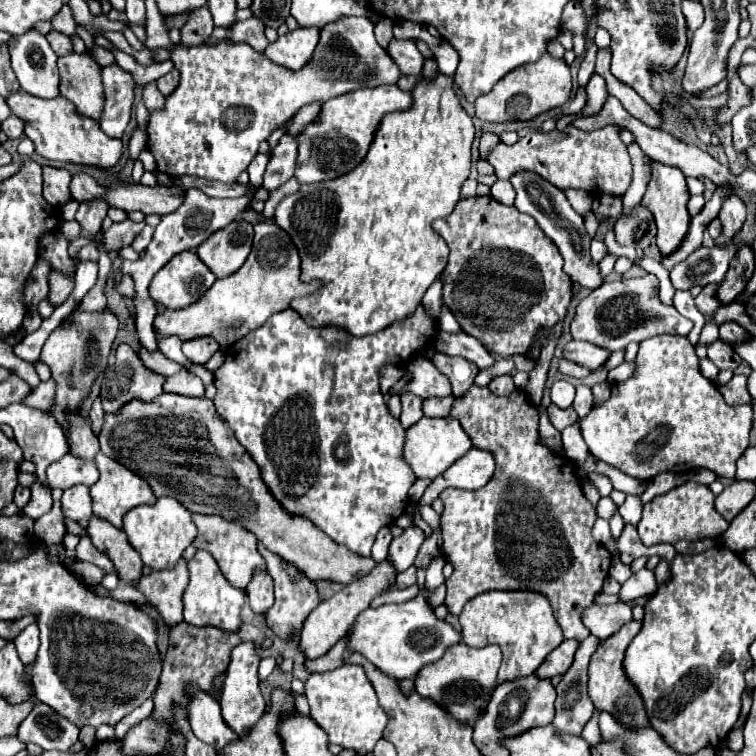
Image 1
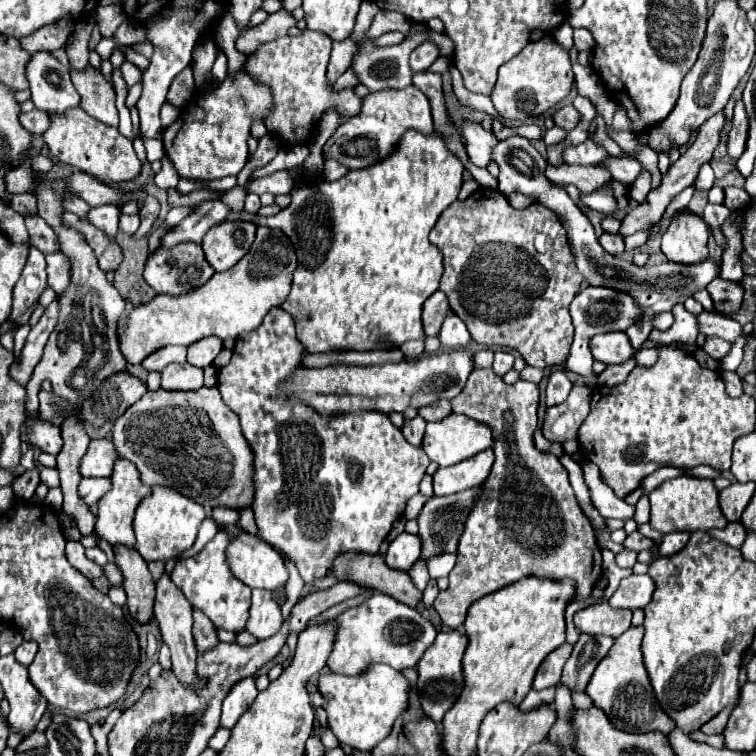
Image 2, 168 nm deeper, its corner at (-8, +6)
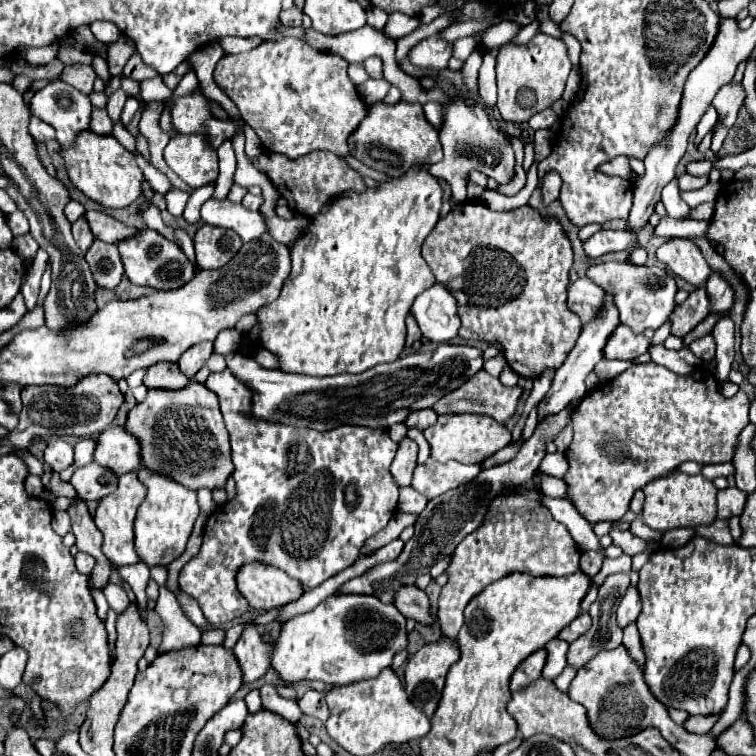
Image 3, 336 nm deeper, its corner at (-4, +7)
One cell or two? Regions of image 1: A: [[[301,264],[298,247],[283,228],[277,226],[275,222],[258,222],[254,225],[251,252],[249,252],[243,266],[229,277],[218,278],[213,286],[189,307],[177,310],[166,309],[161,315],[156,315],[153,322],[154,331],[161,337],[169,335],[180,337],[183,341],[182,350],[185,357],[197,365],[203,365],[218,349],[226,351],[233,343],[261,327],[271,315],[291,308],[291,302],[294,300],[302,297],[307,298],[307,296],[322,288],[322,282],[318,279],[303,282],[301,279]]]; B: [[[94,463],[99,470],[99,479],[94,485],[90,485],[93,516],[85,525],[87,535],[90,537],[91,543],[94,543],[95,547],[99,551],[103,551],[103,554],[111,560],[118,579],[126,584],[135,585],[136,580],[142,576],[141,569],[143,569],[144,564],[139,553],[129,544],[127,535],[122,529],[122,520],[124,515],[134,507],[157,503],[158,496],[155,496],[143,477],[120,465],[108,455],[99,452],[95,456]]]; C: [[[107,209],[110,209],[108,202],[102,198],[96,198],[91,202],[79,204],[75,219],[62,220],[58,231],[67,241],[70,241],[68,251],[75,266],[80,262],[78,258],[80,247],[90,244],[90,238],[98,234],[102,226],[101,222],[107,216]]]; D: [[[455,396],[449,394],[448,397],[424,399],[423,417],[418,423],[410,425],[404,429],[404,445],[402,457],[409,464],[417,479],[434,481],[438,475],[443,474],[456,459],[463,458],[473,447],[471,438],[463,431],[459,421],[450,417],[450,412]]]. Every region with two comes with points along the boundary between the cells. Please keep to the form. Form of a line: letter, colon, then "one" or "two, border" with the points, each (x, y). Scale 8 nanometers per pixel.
A: two, border (183, 342), (189, 338), (207, 335), (220, 348)
B: two, border (93, 516), (105, 518), (121, 528)
C: two, border (75, 218), (79, 224), (80, 235), (70, 242)
D: two, border (423, 415), (425, 414), (428, 417), (449, 416)

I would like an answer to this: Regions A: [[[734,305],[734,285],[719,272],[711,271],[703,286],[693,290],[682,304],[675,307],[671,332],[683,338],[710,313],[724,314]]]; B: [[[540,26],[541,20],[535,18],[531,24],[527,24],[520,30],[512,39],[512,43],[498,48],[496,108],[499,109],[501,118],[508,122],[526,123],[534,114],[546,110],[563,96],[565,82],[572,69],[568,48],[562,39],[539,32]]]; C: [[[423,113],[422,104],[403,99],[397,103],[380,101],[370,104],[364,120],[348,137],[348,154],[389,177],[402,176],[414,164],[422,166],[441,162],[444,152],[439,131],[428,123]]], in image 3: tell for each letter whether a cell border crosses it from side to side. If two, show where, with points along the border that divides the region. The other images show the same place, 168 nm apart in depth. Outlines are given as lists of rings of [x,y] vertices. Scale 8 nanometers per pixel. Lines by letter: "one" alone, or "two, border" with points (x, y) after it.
A: two, border (703, 285), (709, 298), (711, 312)
B: two, border (539, 32), (535, 33), (525, 42), (512, 43)
C: one

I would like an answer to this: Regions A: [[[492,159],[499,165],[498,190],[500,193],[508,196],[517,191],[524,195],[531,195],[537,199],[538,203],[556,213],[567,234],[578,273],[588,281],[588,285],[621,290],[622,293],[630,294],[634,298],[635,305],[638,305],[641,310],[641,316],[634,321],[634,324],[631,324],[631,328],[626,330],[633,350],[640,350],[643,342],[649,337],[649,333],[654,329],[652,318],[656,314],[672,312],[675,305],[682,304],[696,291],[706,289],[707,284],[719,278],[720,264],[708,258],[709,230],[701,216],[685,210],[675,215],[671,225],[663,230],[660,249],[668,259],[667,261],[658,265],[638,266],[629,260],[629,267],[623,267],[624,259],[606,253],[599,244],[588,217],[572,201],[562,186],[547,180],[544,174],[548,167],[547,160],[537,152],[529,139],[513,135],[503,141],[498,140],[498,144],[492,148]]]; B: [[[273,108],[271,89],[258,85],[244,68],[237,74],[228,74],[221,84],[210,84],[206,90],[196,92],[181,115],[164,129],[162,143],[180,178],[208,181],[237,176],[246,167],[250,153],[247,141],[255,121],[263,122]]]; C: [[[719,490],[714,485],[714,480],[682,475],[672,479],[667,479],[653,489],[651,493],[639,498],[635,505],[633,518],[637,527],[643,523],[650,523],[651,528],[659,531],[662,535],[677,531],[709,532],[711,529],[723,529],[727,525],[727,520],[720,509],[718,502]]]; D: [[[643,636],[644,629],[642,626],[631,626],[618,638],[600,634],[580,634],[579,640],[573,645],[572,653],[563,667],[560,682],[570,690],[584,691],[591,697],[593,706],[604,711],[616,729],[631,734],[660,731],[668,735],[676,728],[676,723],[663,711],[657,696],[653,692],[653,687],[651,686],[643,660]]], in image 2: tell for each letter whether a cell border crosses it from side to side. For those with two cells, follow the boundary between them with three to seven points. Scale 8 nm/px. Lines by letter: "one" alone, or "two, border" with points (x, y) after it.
A: two, border (707, 258), (705, 257), (695, 264), (681, 264), (668, 260)
B: one
C: two, border (648, 494), (649, 508), (649, 522)
D: two, border (616, 638), (594, 668), (584, 691)

